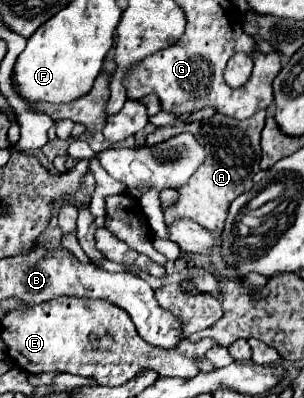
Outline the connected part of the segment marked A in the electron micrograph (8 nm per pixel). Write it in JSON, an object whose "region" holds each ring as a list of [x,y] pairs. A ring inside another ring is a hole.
{"region":[[[258,110],[248,120],[234,120],[222,114],[214,114],[204,126],[202,122],[194,124],[176,124],[168,128],[156,128],[154,134],[150,134],[148,146],[160,144],[164,140],[170,140],[172,136],[178,136],[180,132],[190,132],[196,136],[196,140],[206,148],[206,160],[200,164],[200,168],[194,172],[194,176],[188,180],[188,184],[176,188],[178,200],[174,206],[164,208],[164,220],[170,224],[170,220],[178,218],[190,218],[198,222],[204,228],[210,228],[212,232],[222,232],[224,220],[228,216],[230,202],[244,194],[248,188],[252,188],[252,176],[260,170],[260,132],[264,128],[266,110]]]}

